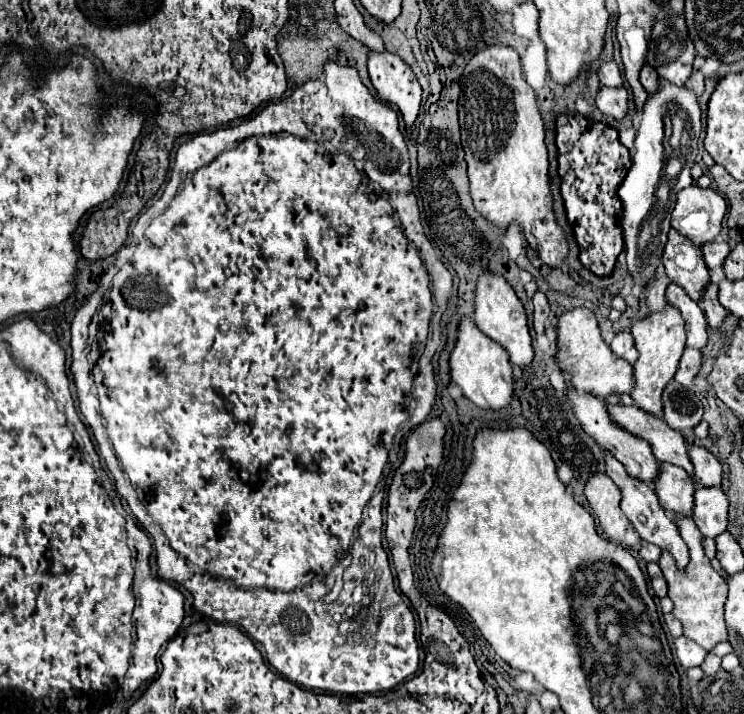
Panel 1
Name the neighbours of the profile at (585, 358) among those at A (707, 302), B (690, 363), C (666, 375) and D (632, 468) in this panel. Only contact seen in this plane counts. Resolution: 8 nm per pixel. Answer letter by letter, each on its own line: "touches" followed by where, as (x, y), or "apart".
A: apart
B: apart
C: touches (632, 378)
D: touches (586, 392)

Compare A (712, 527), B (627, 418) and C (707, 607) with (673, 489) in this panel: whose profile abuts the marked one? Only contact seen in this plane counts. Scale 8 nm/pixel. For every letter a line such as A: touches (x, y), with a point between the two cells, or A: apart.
A: touches (694, 502)
B: touches (677, 466)
C: touches (682, 515)

